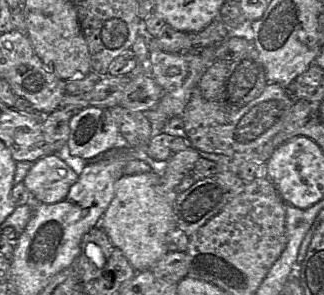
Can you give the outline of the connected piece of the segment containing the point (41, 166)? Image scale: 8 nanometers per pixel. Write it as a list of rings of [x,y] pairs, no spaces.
[[[52,153],[33,163],[23,183],[39,202],[52,204],[66,198],[78,177],[64,160]]]

